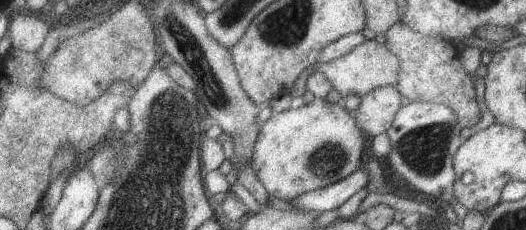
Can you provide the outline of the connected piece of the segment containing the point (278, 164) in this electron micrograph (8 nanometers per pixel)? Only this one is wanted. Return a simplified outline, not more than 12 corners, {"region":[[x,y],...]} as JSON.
{"region":[[315,97],[272,113],[250,167],[290,202],[356,171],[365,135]]}

